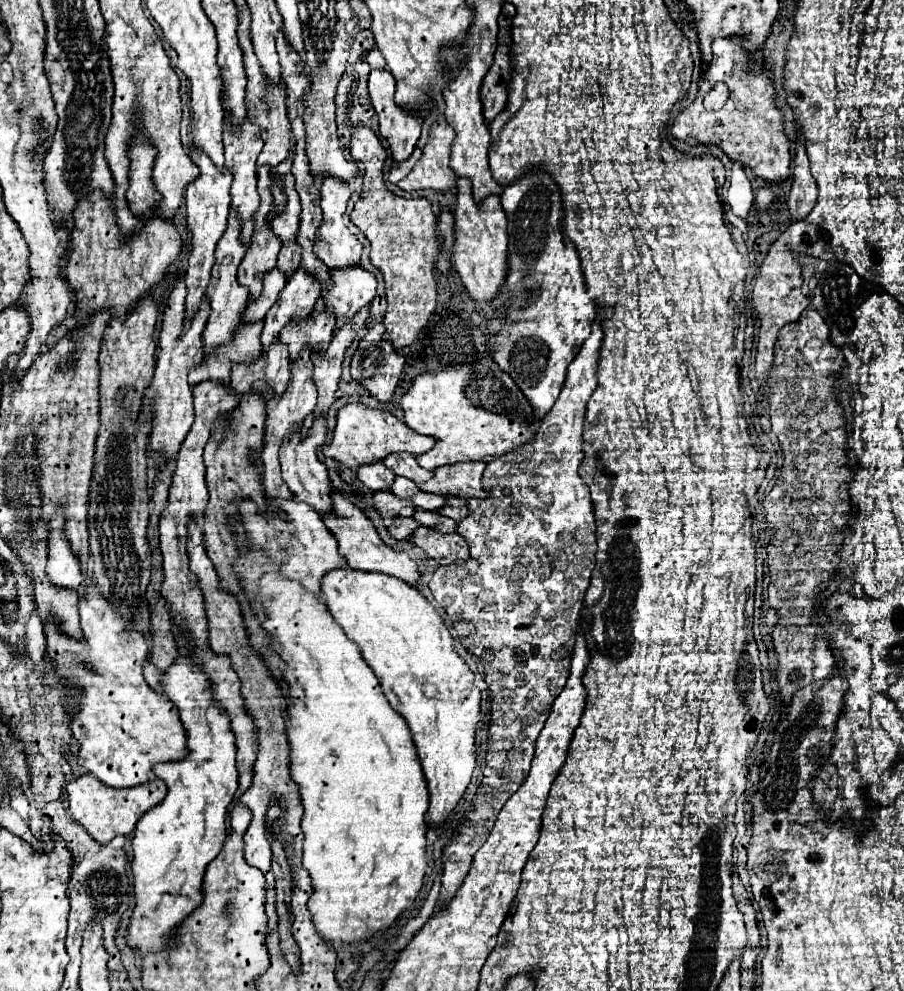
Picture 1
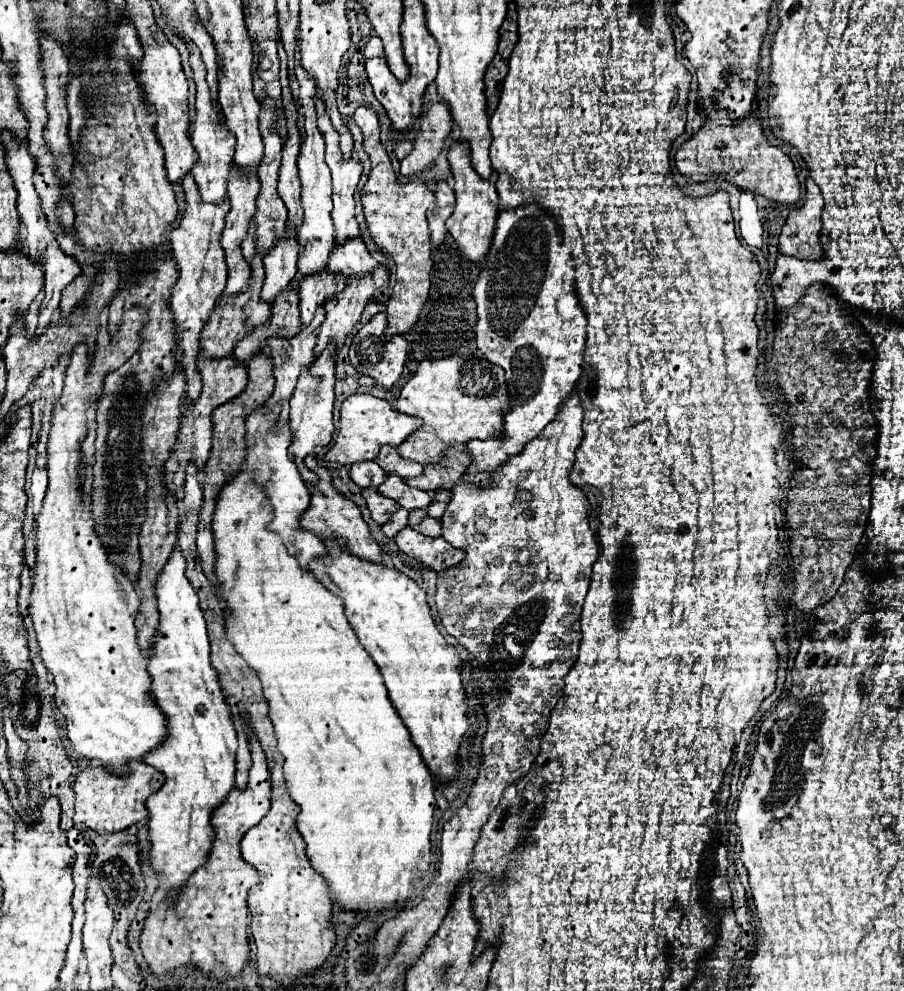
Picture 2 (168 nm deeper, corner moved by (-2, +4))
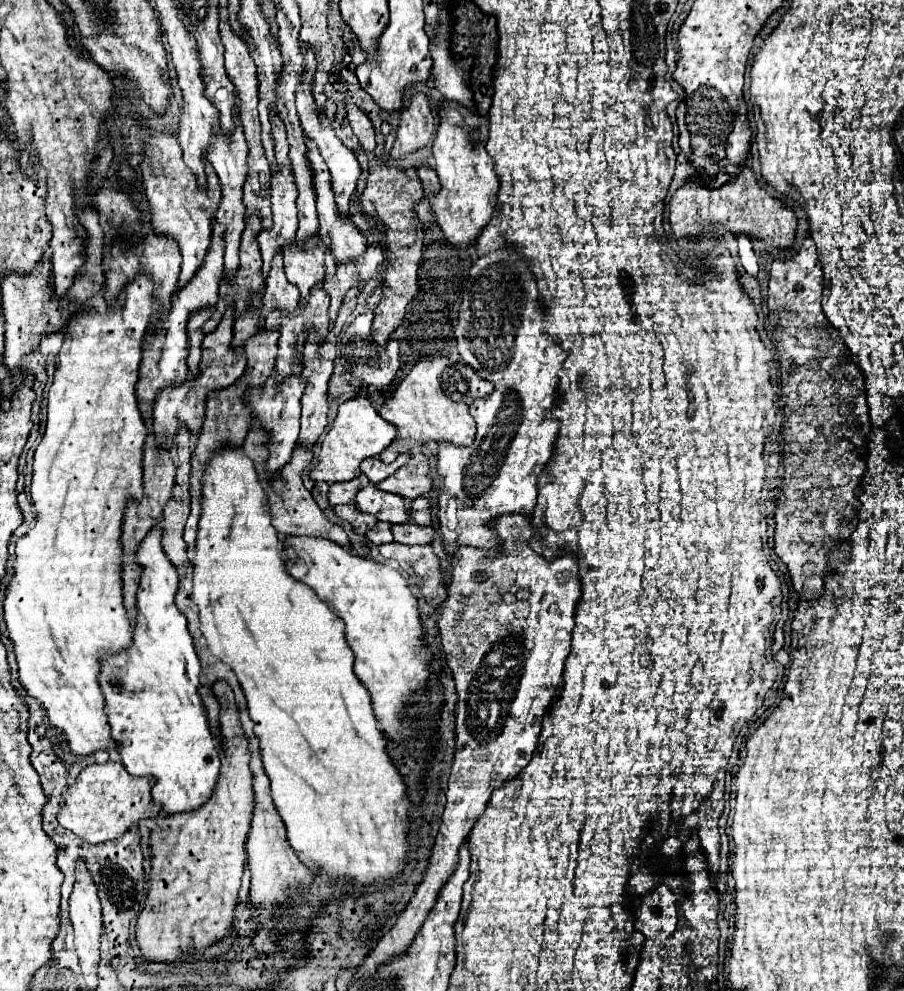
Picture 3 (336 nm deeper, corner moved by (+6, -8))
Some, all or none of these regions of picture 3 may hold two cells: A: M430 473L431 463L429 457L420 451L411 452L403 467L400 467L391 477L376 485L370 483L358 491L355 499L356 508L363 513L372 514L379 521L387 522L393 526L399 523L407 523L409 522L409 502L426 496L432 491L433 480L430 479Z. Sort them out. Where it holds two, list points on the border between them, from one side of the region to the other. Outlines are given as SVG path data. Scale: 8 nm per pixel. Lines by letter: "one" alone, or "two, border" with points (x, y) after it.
A: two, border (374, 485), (384, 491), (400, 494), (409, 501)

